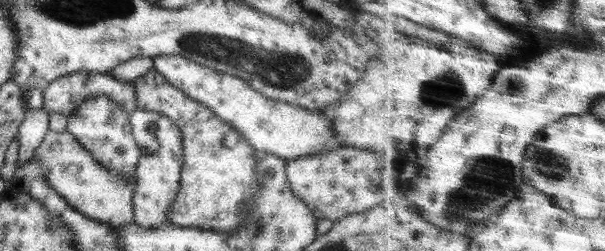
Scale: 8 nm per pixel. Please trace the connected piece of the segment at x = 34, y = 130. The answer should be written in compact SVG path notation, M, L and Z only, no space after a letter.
M27 108L25 118L21 121L18 129L19 150L17 165L24 165L33 158L33 151L41 145L48 129L49 115L43 109Z

